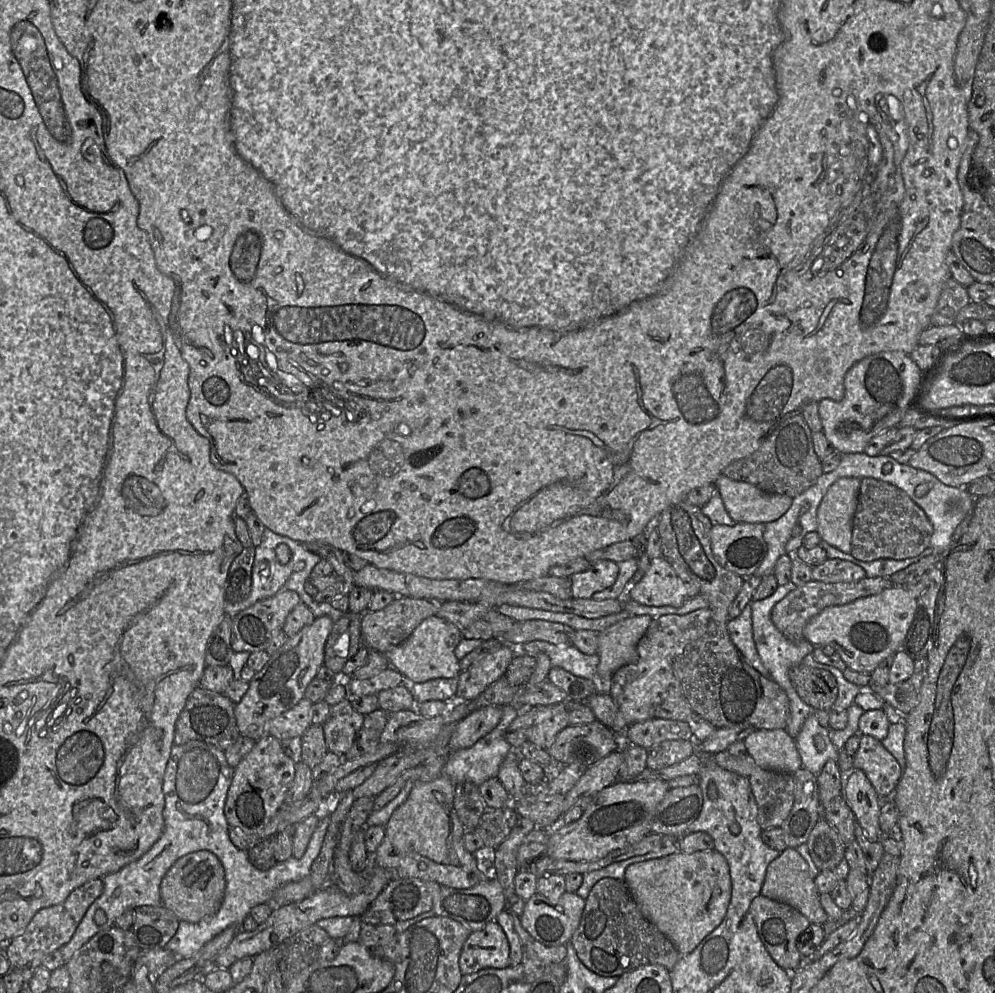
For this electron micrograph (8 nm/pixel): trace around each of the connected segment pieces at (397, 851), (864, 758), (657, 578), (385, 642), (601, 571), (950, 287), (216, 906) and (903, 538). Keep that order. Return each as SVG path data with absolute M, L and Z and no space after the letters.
M443 773L431 781L414 781L407 799L394 810L385 825L383 841L371 855L375 864L393 872L393 878L417 878L423 881L436 882L441 886L467 889L489 879L489 861L484 855L473 855L463 844L465 827L459 820L453 806L455 783Z
M859 734L860 743L853 756L853 768L862 770L879 797L885 797L896 788L902 769L896 758L876 738Z
M664 557L653 558L642 579L630 585L624 598L653 607L680 607L687 599L686 589Z
M398 596L381 610L366 611L361 615L362 645L386 654L403 643L425 618L436 615L438 607L435 601Z
M598 560L589 569L570 577L572 598L590 599L593 594L611 587L619 574L619 567L611 560Z
M952 277L941 291L936 308L931 316L931 326L955 324L958 312L970 303L967 288Z
M200 850L179 858L167 871L160 884L162 905L172 911L179 921L197 923L214 915L221 907L226 888L224 869L219 859L212 852Z
M871 477L861 479L853 517L850 554L861 561L901 560L921 554L929 545L933 526L926 513L895 485Z

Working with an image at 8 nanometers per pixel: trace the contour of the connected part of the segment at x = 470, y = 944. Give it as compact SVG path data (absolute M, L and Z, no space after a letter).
M491 921L483 929L470 933L459 957L462 975L472 974L485 968L504 969L509 966L509 942L496 921Z

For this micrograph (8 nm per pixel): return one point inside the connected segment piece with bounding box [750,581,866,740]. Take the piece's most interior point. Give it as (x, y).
(808, 689)

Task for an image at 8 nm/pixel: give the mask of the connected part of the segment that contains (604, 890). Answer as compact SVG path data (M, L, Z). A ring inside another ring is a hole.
M603 878L592 887L571 943L581 962L603 977L620 977L644 965L661 965L671 971L681 957L672 942L643 916L624 880L615 878Z

